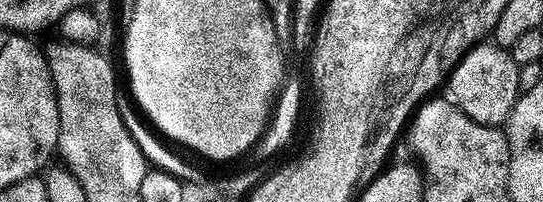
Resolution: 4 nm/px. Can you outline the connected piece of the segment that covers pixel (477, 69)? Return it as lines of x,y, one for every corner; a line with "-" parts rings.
478,43
463,55
449,74
449,96
464,111
464,115
476,119
476,123
502,127
520,96
518,73
520,66
512,59
509,48
493,43

